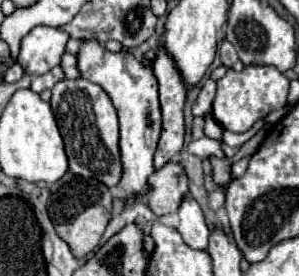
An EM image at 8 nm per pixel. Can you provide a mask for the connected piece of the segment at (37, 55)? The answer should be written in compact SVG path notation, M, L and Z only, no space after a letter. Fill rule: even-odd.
M48 26L32 28L22 38L16 60L26 74L36 74L36 76L46 74L60 64L68 38L70 36L58 28L48 28Z

